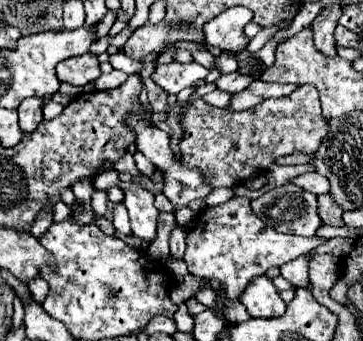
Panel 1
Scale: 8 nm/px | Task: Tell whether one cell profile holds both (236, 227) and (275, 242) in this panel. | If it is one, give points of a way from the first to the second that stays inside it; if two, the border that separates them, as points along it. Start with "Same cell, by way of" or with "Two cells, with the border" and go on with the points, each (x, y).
Same cell, by way of (253, 244)

